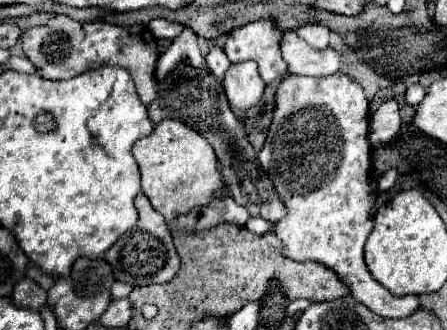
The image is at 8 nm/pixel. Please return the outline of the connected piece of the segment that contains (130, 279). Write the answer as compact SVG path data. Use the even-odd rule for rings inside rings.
M144 194L136 196L136 208L140 214L138 224L118 238L118 242L106 252L108 254L106 260L110 262L114 274L120 282L126 282L132 286L166 284L174 278L174 274L180 268L180 256L172 244L172 234L166 226L164 216L152 208L150 200Z

